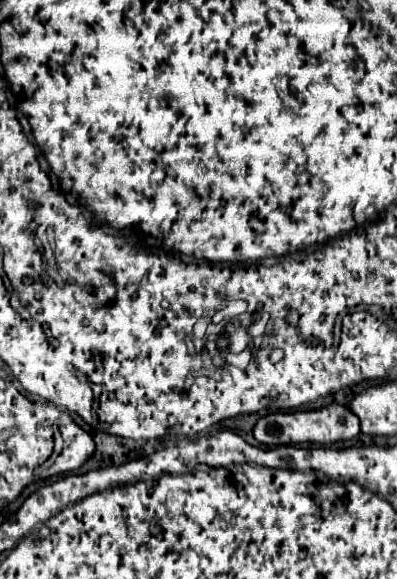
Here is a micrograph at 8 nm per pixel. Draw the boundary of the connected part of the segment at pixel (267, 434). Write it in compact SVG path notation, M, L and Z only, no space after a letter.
M330 403L320 409L312 411L294 411L294 413L270 413L262 417L254 429L252 435L258 443L264 445L288 445L288 443L334 443L342 439L352 439L360 433L360 421L356 415L352 415L350 409L346 409L340 403Z

